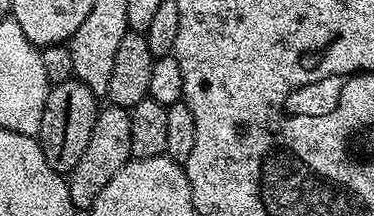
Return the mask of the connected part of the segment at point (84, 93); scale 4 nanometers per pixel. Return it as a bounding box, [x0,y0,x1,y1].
[36,78,99,176]

